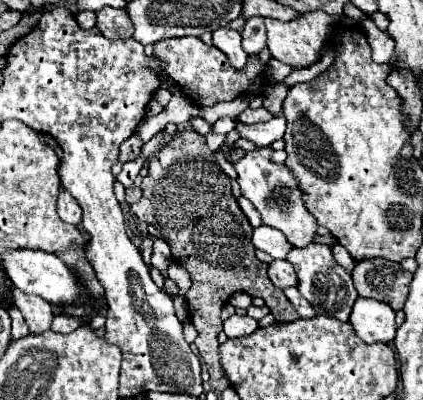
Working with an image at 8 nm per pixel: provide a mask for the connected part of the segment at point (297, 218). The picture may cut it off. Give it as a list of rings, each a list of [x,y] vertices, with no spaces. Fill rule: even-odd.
[[[262,147],[252,153],[246,153],[234,165],[238,171],[238,183],[240,183],[242,195],[246,199],[250,199],[250,203],[260,211],[264,225],[270,225],[270,227],[282,231],[294,247],[308,245],[316,239],[318,223],[308,213],[308,209],[302,201],[302,191],[298,189],[298,183],[292,177],[292,173],[284,165],[270,163],[270,153],[272,153],[272,147]]]

